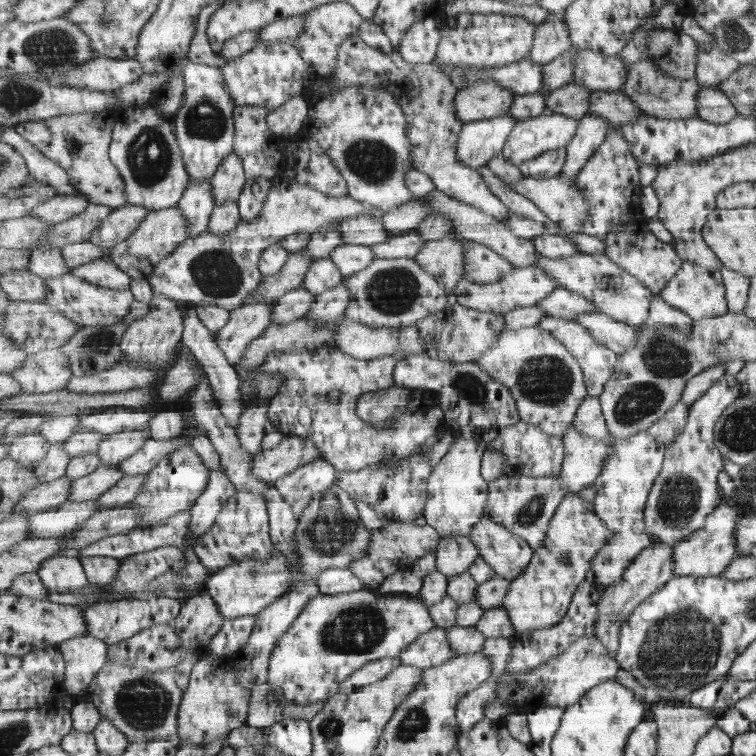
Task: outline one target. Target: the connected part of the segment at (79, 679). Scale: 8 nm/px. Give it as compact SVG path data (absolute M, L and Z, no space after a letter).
M79 636L60 645L65 656L67 678L64 689L69 695L85 694L108 658L106 642L93 636Z

